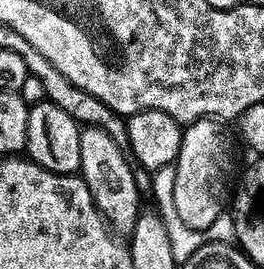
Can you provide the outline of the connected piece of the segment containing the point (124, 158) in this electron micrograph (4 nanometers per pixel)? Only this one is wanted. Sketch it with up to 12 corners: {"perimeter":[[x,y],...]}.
{"perimeter":[[105,129],[81,130],[81,178],[116,236],[138,223],[136,168]]}

